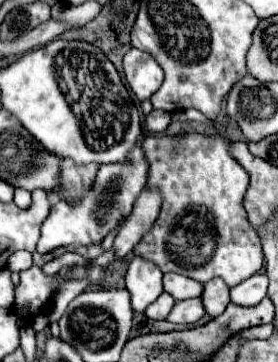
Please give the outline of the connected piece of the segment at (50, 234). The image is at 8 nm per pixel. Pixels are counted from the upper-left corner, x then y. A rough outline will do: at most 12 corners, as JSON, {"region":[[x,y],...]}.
{"region":[[140,149],[102,165],[80,205],[56,201],[38,253],[100,243],[146,185]]}

